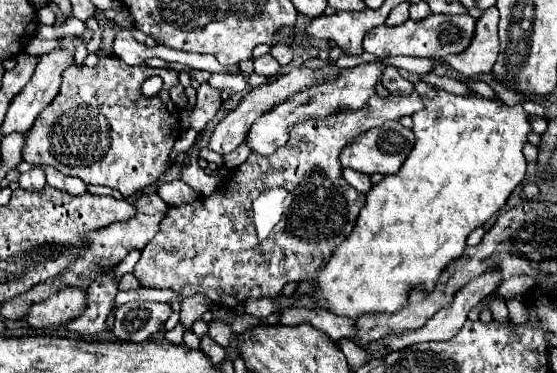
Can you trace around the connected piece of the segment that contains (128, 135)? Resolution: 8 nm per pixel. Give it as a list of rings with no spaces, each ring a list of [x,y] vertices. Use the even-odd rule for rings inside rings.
[[[116,55],[102,57],[94,67],[68,67],[62,75],[60,93],[56,99],[38,115],[36,123],[26,135],[22,159],[32,165],[52,165],[64,175],[80,177],[90,185],[106,185],[118,189],[124,197],[130,197],[144,187],[152,185],[168,167],[168,155],[174,141],[180,137],[180,117],[168,97],[168,89],[178,83],[178,71],[174,69],[152,69],[146,65],[126,65]],[[150,75],[164,79],[164,89],[156,97],[144,97],[140,85]]]

